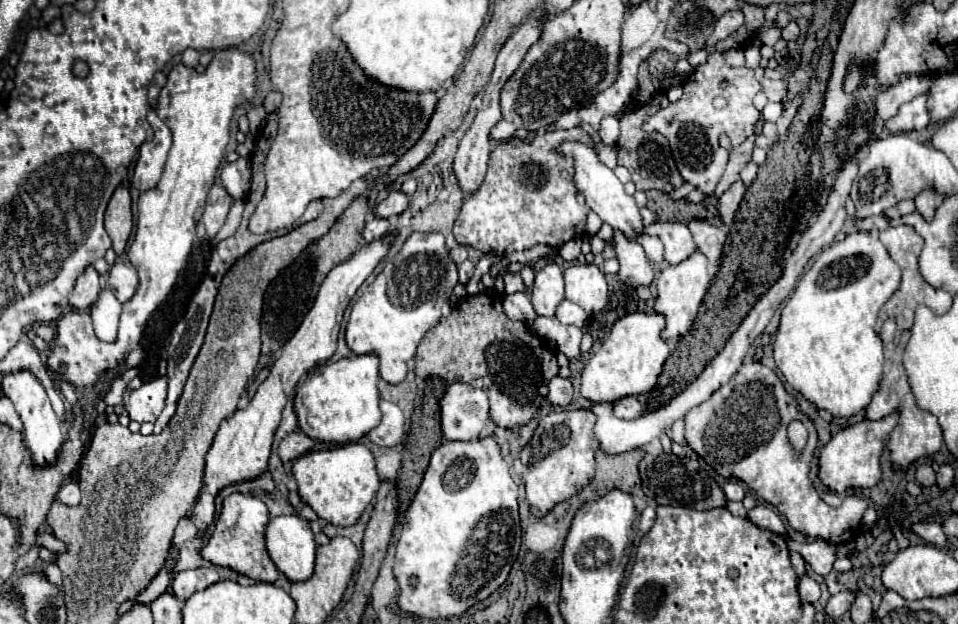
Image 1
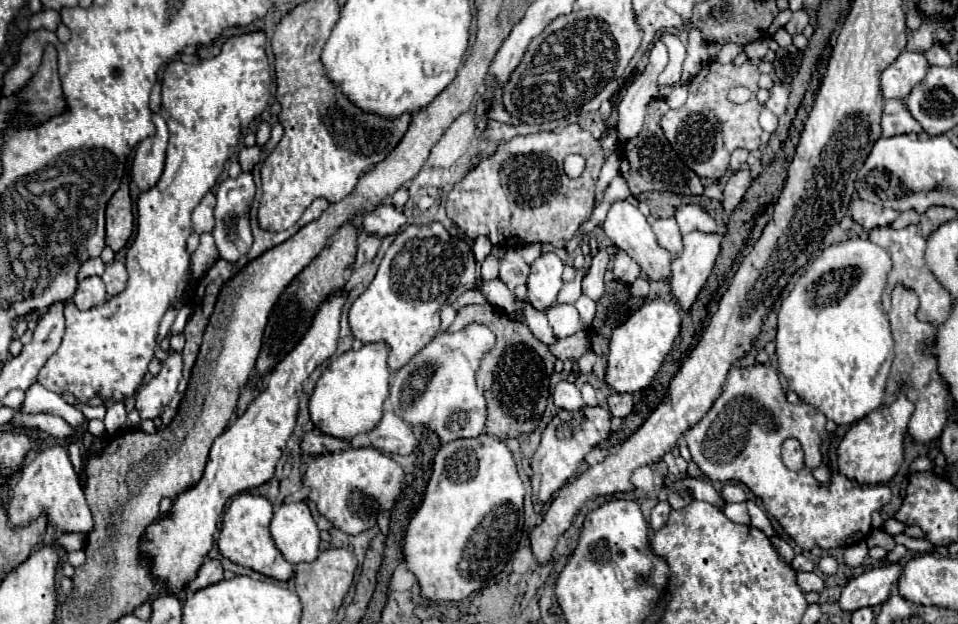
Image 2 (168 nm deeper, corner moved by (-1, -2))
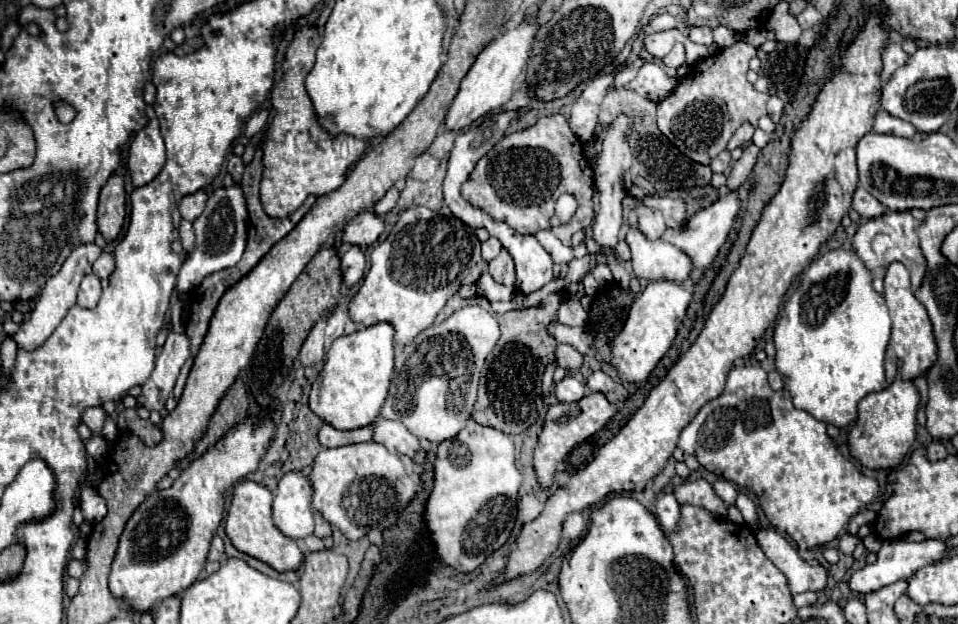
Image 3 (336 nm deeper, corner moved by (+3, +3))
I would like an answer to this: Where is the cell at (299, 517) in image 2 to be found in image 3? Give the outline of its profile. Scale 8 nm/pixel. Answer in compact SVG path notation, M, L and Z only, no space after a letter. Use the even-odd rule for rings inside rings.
M287 473L279 481L273 499L273 521L285 537L301 541L313 535L315 519L311 511L311 493L311 483L301 473Z

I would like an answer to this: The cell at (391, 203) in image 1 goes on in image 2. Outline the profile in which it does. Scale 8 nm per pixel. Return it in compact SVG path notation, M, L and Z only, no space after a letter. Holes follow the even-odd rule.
M381 204L363 218L363 230L367 234L379 234L381 238L397 234L405 226L405 216L393 204Z

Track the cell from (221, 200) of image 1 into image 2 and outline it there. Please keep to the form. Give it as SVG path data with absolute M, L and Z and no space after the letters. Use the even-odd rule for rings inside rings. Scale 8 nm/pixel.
M209 192L203 196L199 206L191 214L191 224L193 224L193 230L197 234L213 230L213 222L215 222L213 220L213 208L215 208L215 196Z

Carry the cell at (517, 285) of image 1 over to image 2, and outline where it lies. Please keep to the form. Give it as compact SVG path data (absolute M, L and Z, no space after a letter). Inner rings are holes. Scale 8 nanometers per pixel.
M509 246L505 250L505 256L501 258L501 266L499 266L499 280L509 288L515 290L515 286L525 284L529 276L529 264L525 264L525 260L521 258L519 250Z

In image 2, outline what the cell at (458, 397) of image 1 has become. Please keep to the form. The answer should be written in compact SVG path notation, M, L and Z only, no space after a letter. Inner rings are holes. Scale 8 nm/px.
M469 324L457 332L447 332L445 328L439 328L439 332L431 338L431 342L419 350L401 370L397 370L395 380L391 384L391 408L403 422L409 426L425 426L433 430L439 440L451 442L457 438L475 438L485 432L485 418L487 418L487 408L485 408L485 396L475 384L475 370L481 362L481 358L495 348L495 334L483 326L483 324Z

